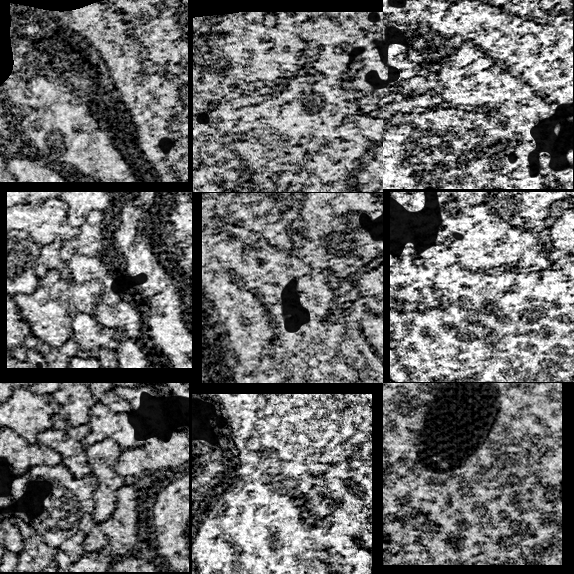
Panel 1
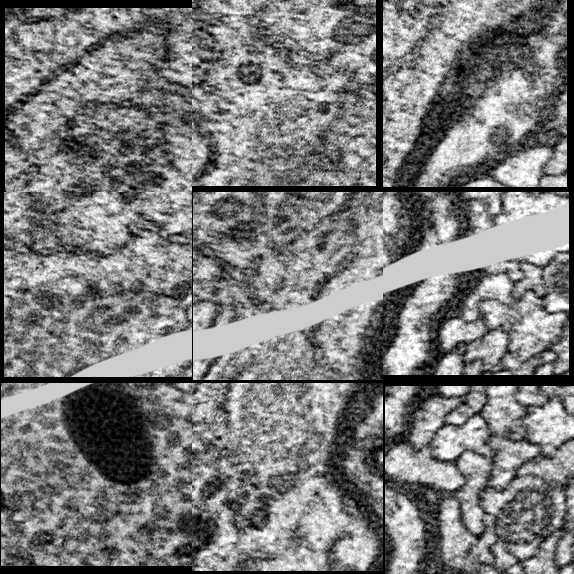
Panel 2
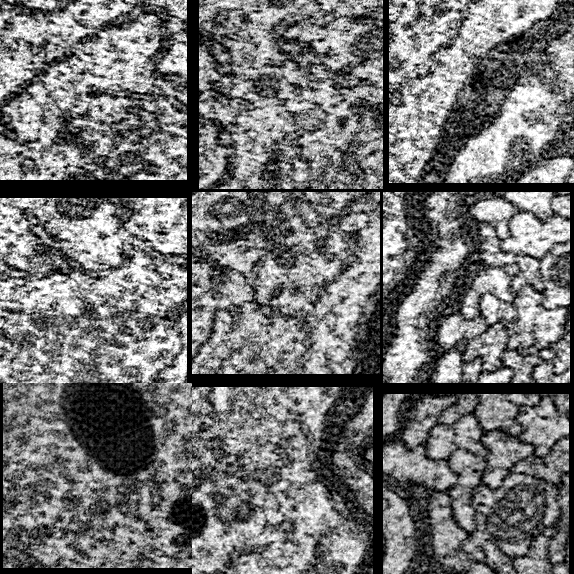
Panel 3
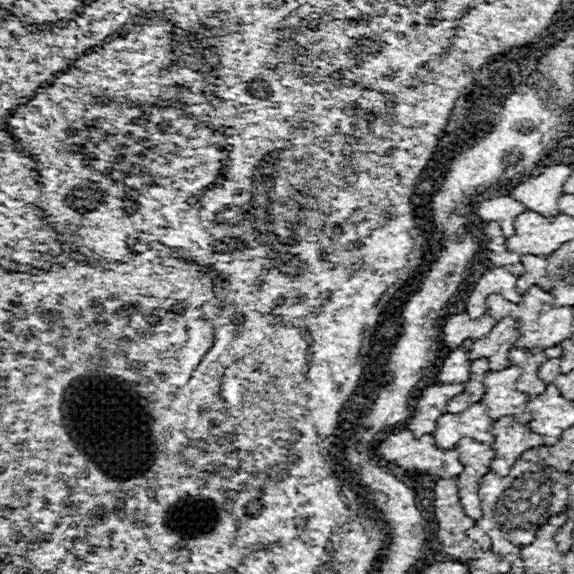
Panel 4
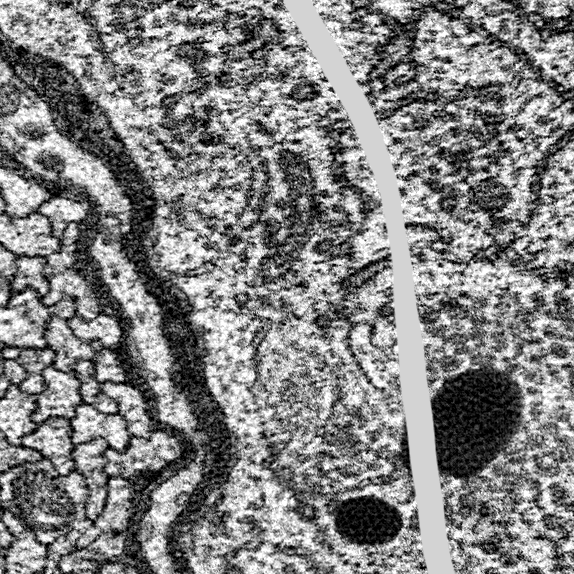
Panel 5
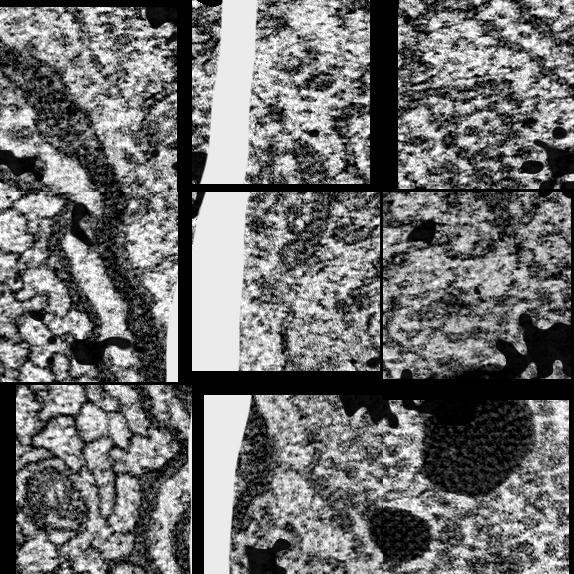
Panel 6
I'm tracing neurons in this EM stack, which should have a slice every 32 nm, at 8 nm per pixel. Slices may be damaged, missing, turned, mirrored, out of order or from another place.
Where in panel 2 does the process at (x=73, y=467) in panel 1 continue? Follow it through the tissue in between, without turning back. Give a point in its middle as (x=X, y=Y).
(x=509, y=456)

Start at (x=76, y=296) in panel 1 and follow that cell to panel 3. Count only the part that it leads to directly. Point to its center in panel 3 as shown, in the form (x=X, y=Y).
(x=531, y=327)

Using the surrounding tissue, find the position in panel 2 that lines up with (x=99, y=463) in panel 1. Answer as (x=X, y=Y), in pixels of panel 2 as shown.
(x=476, y=477)

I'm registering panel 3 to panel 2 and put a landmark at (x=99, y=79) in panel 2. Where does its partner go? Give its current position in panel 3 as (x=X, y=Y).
(x=93, y=71)

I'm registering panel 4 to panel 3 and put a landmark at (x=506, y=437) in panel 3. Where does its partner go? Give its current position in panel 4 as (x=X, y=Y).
(x=511, y=427)

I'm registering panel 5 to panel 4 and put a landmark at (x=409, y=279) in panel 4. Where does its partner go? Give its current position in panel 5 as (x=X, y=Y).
(x=158, y=280)

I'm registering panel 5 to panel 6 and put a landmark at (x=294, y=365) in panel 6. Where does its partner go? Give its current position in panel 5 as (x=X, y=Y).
(x=268, y=379)

